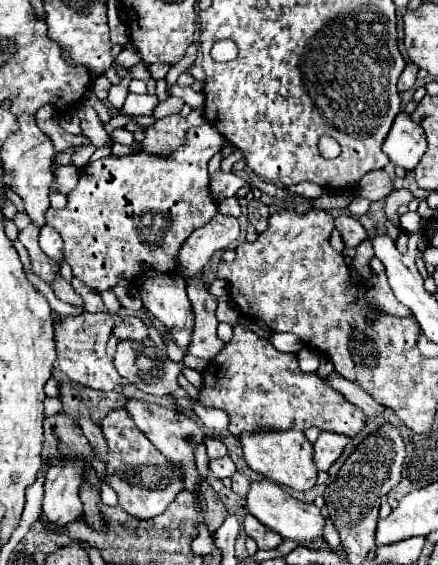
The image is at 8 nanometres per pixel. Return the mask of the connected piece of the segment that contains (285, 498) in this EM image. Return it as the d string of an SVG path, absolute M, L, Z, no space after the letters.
M262 479L262 481L252 481L250 489L246 493L246 509L248 513L252 513L262 525L266 525L268 529L280 533L284 539L294 539L294 541L302 541L308 543L316 537L322 535L322 527L324 527L324 519L320 515L320 509L316 505L310 503L302 503L298 499L294 499L292 495L288 495L280 485Z

